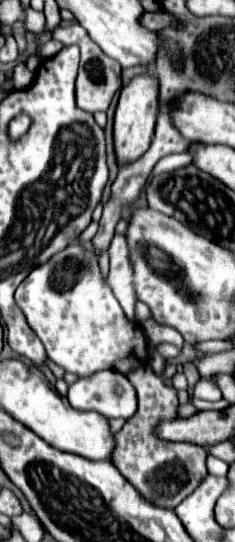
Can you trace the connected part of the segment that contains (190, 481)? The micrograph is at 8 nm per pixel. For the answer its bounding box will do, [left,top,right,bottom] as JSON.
[113,366,207,508]

